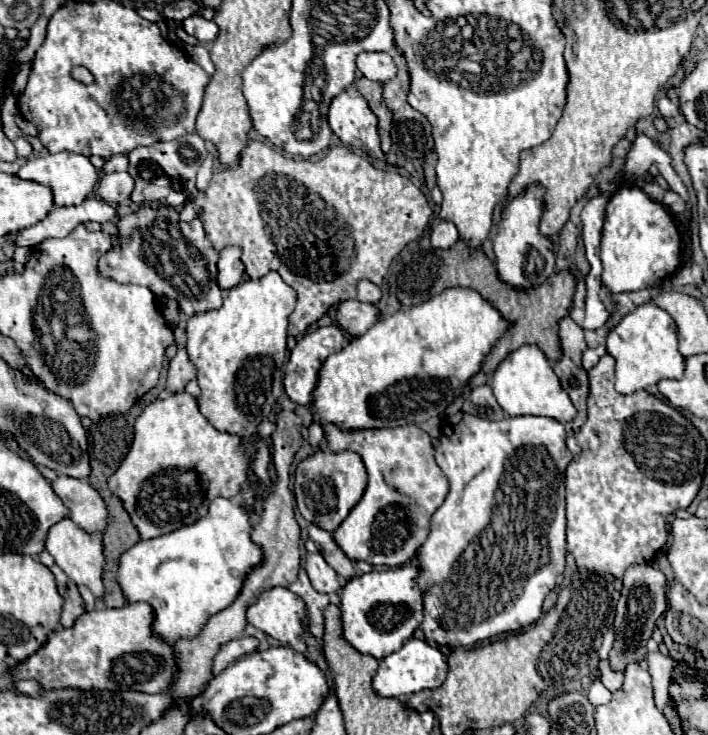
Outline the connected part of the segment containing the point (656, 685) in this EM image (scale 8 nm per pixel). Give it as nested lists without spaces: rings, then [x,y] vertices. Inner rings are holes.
[[[660,651],[646,655],[648,661],[648,673],[652,677],[652,691],[654,691],[654,703],[660,711],[670,703],[668,695],[668,683],[670,683],[670,673],[674,659],[670,655],[662,655]]]

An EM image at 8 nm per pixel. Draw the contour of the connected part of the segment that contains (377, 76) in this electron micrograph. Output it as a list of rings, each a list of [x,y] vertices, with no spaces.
[[[360,53],[356,57],[358,71],[370,81],[390,81],[396,77],[396,63],[388,53]]]

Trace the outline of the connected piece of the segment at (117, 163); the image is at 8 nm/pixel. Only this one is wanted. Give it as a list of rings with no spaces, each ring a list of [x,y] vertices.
[[[114,155],[104,163],[102,173],[114,173],[114,171],[126,171],[126,169],[128,169],[128,157],[126,155]]]

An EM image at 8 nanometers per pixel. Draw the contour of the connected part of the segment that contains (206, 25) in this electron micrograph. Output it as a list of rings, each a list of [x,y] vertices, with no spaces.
[[[192,15],[192,17],[184,19],[184,21],[182,21],[182,27],[184,27],[184,31],[186,31],[188,35],[196,37],[200,43],[204,43],[204,41],[210,43],[210,41],[214,41],[214,37],[218,35],[216,23],[214,23],[214,21],[206,21],[206,19],[202,19],[200,15]]]

